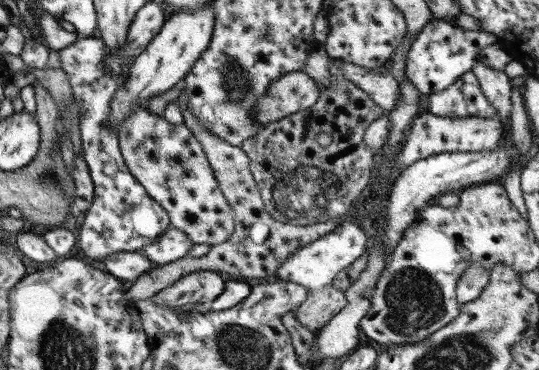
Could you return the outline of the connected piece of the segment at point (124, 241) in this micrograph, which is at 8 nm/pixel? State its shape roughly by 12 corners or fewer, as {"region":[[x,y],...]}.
{"region":[[97,36],[57,50],[93,198],[78,246],[100,261],[170,227],[109,128],[118,82]]}

